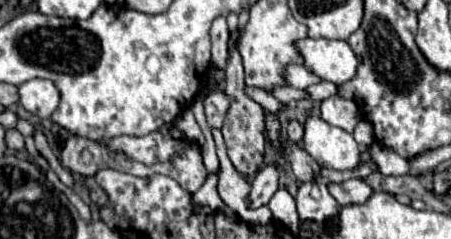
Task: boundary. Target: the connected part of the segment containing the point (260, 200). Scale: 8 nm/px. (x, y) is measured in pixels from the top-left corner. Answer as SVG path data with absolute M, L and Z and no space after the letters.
M266 166L258 172L252 182L252 190L248 194L250 208L260 208L270 202L274 192L278 190L278 170L274 166Z

